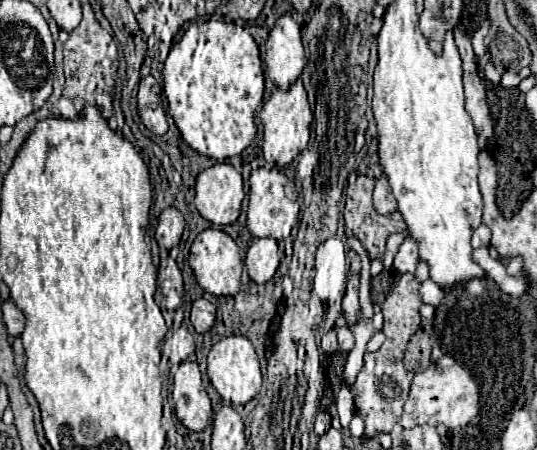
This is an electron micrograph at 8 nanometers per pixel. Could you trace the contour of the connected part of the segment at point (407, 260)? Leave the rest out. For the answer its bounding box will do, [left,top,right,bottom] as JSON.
[393,235,419,273]

